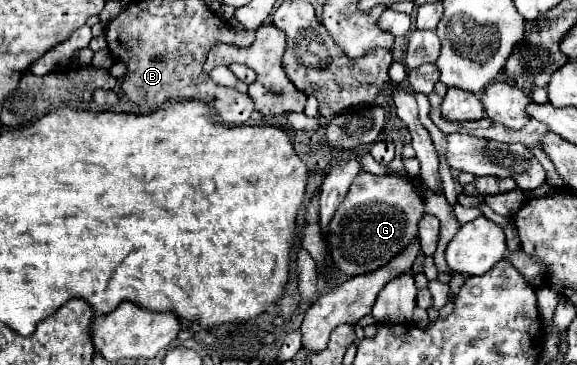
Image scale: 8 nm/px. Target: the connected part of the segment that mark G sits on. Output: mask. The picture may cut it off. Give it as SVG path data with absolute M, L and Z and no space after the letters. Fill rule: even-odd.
M360 172L344 202L330 222L330 248L334 264L348 276L368 274L386 266L412 240L418 238L418 220L424 216L424 200L416 182L406 176L374 176Z

